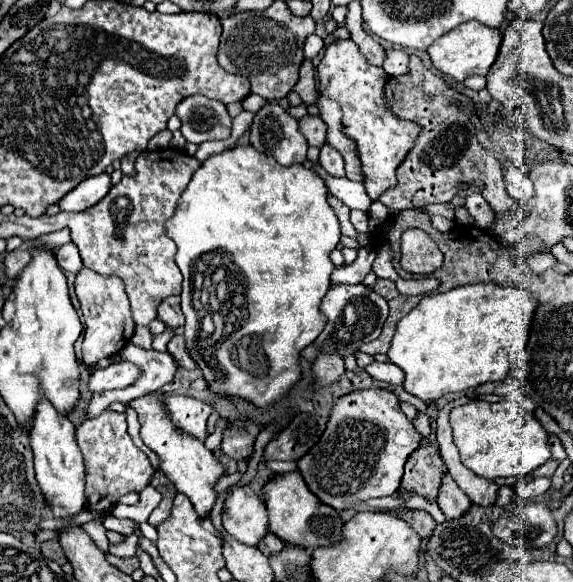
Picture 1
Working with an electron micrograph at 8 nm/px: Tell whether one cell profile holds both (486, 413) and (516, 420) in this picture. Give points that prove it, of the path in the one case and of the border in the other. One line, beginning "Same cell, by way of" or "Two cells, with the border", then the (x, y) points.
Same cell, by way of (503, 421)

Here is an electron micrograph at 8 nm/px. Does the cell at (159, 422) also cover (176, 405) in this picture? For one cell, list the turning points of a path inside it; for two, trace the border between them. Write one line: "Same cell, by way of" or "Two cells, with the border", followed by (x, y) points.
Two cells, with the border (164, 400), (164, 407), (169, 413), (174, 427), (178, 431), (204, 442)

